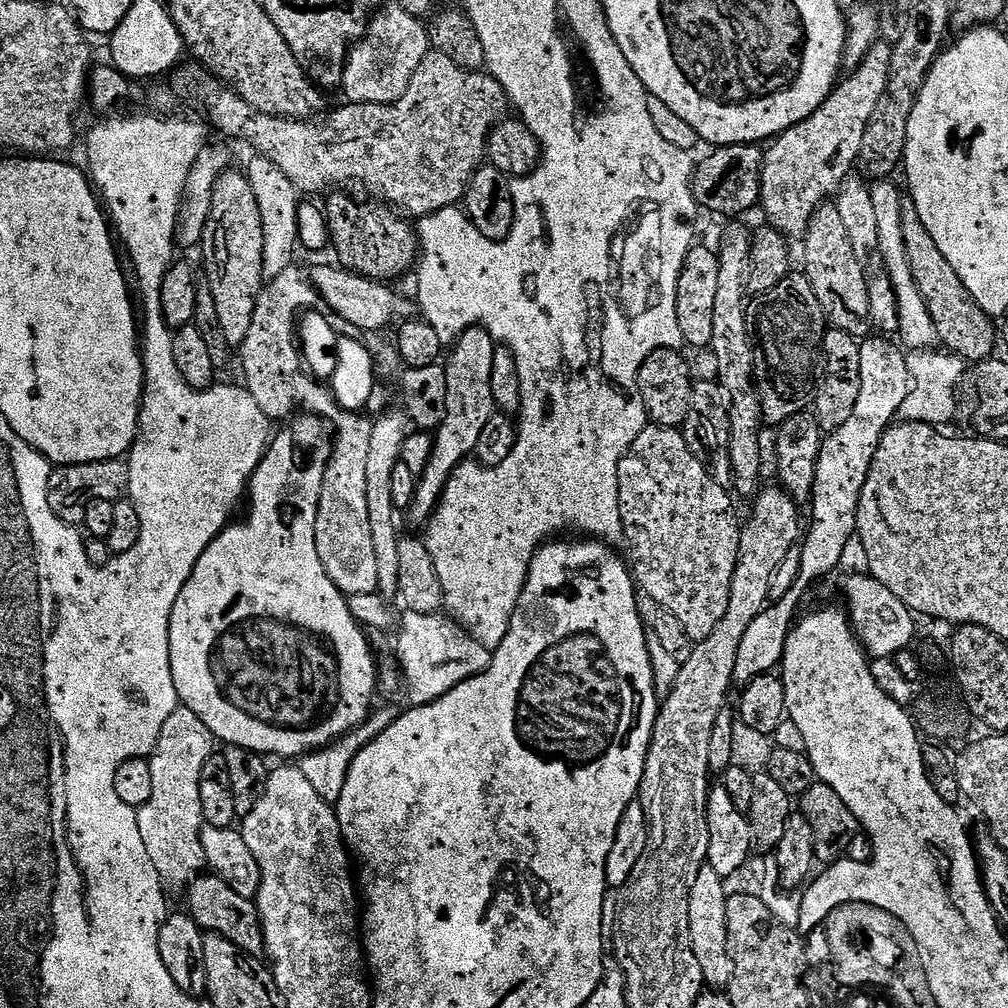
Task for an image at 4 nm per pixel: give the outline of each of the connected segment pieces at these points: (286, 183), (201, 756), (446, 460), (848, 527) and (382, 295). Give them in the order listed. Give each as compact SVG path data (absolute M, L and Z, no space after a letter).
M255 155L249 162L246 175L262 215L263 278L268 283L278 278L284 270L293 267L294 254L298 252L298 206L302 198L290 178L262 155Z
M177 706L174 714L166 718L166 726L162 726L162 734L158 738L156 748L150 757L153 770L154 790L150 800L142 805L137 813L138 826L142 830L142 842L146 846L146 854L154 862L154 870L158 870L160 882L165 889L183 889L192 883L197 876L205 871L204 851L202 850L202 838L200 832L206 827L202 814L202 794L200 783L202 782L202 766L214 755L214 737L212 731L194 714L194 710Z
M479 326L468 328L451 349L452 357L443 365L446 374L446 414L440 427L434 432L434 443L428 465L416 481L416 492L406 516L420 526L427 525L440 502L450 474L475 453L478 438L486 422L497 415L498 409L490 388L490 374L493 373L494 356L498 345L486 329Z
M876 334L871 338L865 339L860 345L862 350L862 370L858 381L858 406L854 406L854 414L850 414L850 419L843 426L838 426L838 430L827 433L823 437L820 446L820 457L814 476L814 490L810 501L812 508L812 525L807 525L806 535L799 545L800 553L800 575L792 583L792 588L785 596L779 597L775 602L769 603L768 607L750 622L750 627L742 638L738 646L738 659L734 661L734 674L732 683L736 686L749 684L754 678L771 673L781 667L786 650L788 636L792 633L794 625L797 623L796 603L808 592L808 587L816 579L824 580L840 563L844 560L844 551L848 548L848 543L853 543L856 536L856 515L858 506L862 498L862 486L866 486L866 478L870 474L870 466L874 462L874 454L880 449L880 443L884 433L892 427L894 421L900 415L902 402L906 402L910 385L913 383L912 373L908 371L908 356L905 349L899 343L891 344L891 339L883 335Z
M324 264L321 268L311 269L310 279L312 285L317 290L319 299L324 300L333 309L331 310L335 315L346 318L346 322L350 322L350 326L354 326L361 333L363 332L380 332L383 328L388 328L392 323L395 325L397 322L403 321L405 318L411 317L414 312L414 304L411 299L408 300L404 296L399 296L398 293L392 289L387 283L370 280L366 276L360 276L358 273L351 271L343 266L335 266L331 268L330 265Z

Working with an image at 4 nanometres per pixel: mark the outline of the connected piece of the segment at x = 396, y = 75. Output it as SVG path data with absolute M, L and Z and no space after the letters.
M397 6L386 8L369 23L364 39L349 51L342 85L343 99L349 104L393 104L400 100L410 86L410 78L414 78L414 70L430 51L429 29L420 25L417 17Z

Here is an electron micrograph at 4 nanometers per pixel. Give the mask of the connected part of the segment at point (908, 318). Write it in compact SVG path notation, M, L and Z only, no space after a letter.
M877 179L871 185L875 216L878 221L878 240L880 242L878 256L881 261L884 259L888 266L886 275L893 284L894 294L897 295L898 322L900 323L898 336L903 347L908 350L932 350L938 344L934 318L930 318L930 310L926 310L926 302L910 270L910 258L906 254L906 241L902 234L902 193L900 193L899 186L892 183L891 179Z

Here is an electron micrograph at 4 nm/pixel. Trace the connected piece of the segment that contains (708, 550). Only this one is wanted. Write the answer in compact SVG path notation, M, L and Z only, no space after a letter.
M652 424L644 428L642 434L638 434L638 438L630 446L630 450L622 458L622 462L618 466L618 498L620 499L620 521L624 523L624 540L628 548L632 551L632 560L630 567L632 575L638 585L639 591L645 597L649 596L654 603L663 611L674 614L674 618L678 618L678 622L682 622L682 626L686 630L686 634L693 642L704 640L710 634L714 634L714 626L718 626L718 622L722 622L722 614L726 614L726 606L730 606L730 590L732 589L732 579L734 578L734 570L736 563L740 557L740 529L742 520L736 517L736 508L732 505L729 489L724 488L718 482L714 482L714 478L708 473L708 467L702 462L698 462L698 458L690 450L690 446L686 446L686 438L680 428L663 428L660 424Z

